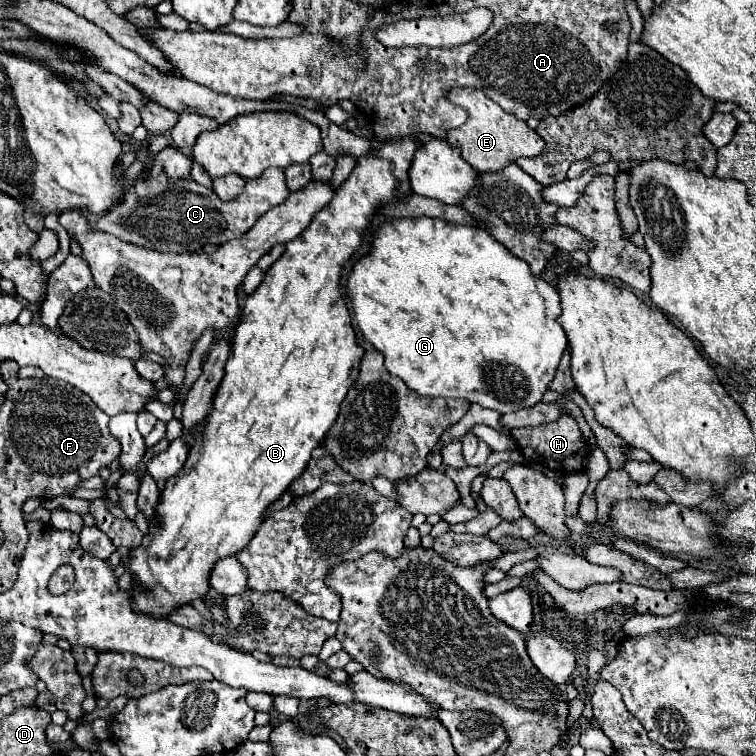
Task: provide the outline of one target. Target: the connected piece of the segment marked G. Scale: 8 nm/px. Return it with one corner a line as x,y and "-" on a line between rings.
428,217
418,219
388,219
384,221
372,235
372,247
368,255
360,257
348,279
346,279
346,295
354,307
354,319
358,329
364,333
366,341
370,341
386,359
386,369
390,375
400,377
408,389
418,395
430,397
460,397
470,403
478,403
482,407
494,409
498,413
518,411
522,407
536,405
548,389
548,383
554,379
560,357
568,345
562,325
558,323
560,315
560,295
554,287
550,287
544,279
536,279
530,271
530,265
518,257
514,257
500,241
490,237
486,231
472,225
448,225
448,221
436,221

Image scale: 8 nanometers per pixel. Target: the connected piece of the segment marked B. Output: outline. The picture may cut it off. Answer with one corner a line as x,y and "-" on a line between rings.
406,137
406,139
388,141
388,143
378,143
372,155
360,157
356,167
354,167
354,171
350,173
350,177
342,183
340,189
336,189
334,199
324,209
320,209
314,215
312,223
304,229
304,233
300,237
296,237
290,243
286,243
284,255
264,273
264,281
260,283
260,287
246,299
246,305
242,309
242,321
240,321
240,325
234,331
232,351
230,351
230,357
228,357
226,367
224,367
226,375
224,375
224,379
222,379
222,383
220,383
220,387
218,387
218,391
216,391
216,395
212,399
212,409
210,409
208,417
200,425
196,425
196,433
198,435
196,435
196,441
194,441
192,449
188,449
188,459
186,459
184,467
180,469
178,475
174,475
174,477
170,477
166,481
166,487
160,493
158,513
154,517
156,521
150,523
150,531
144,535
142,545
130,549
128,567
132,569
132,575
134,575
134,583
130,587
132,611
150,615
154,619
168,619
168,613
172,613
172,609
180,609
180,605
186,605
186,603
190,605
194,599
204,599
208,589
210,589
210,573
212,573
216,561
222,559
222,557
232,557
232,555
236,557
252,541
252,537
256,535
256,529
260,529
260,525
266,519
268,507
274,505
286,493
288,485
296,477
300,477
300,473
304,471
304,465
308,465
308,457
312,455
312,449
316,449
316,445
322,443
326,431
336,421
340,403
344,401
350,385
356,381
358,371
360,371
360,359
364,355
364,349
358,347
354,329
350,325
350,313
348,313
346,299
344,299
342,289
340,289
340,271
342,271
342,265
350,259
350,255
360,245
362,233
364,233
370,217
374,215
376,207
380,203
386,203
386,201
394,199
394,197
400,197
400,195
404,197
404,195
408,195
412,191
410,189
410,181
408,181
408,167
410,167
410,161
414,157
414,151
416,151
416,139
414,137

